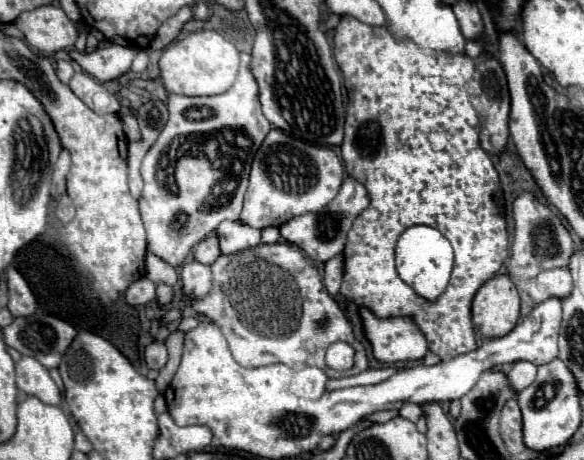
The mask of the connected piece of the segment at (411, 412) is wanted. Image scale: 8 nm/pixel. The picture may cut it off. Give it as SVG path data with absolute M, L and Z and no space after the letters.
M407 402L407 404L401 406L399 416L401 416L401 418L407 418L407 420L411 420L411 422L417 422L417 418L421 416L421 406L417 406L417 404L413 404L413 402Z

